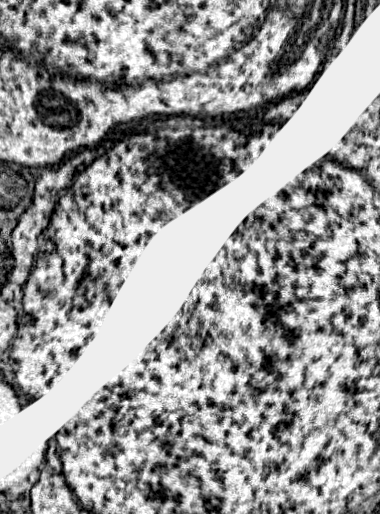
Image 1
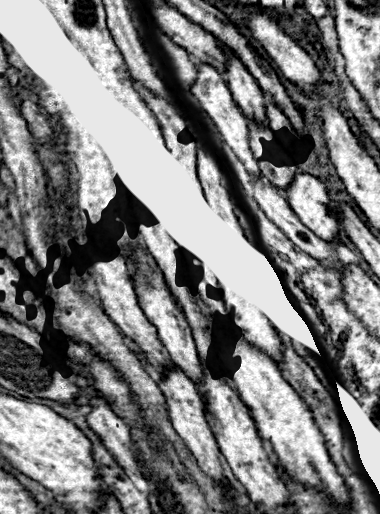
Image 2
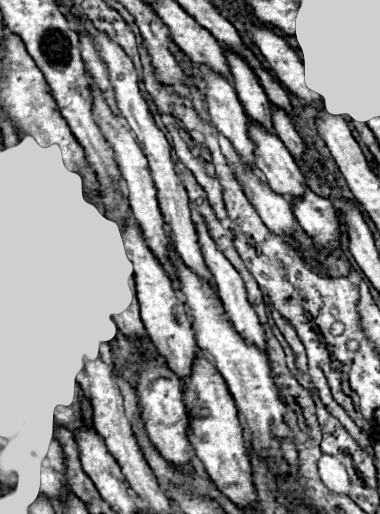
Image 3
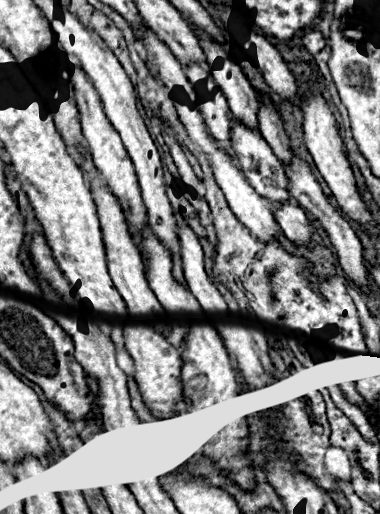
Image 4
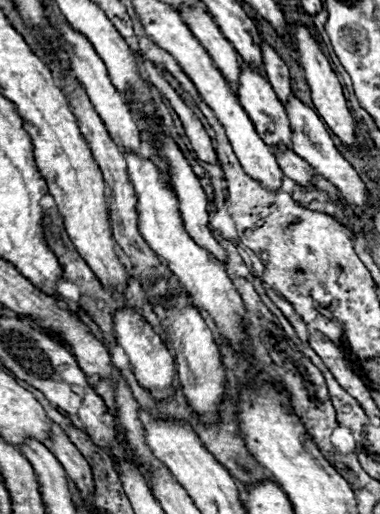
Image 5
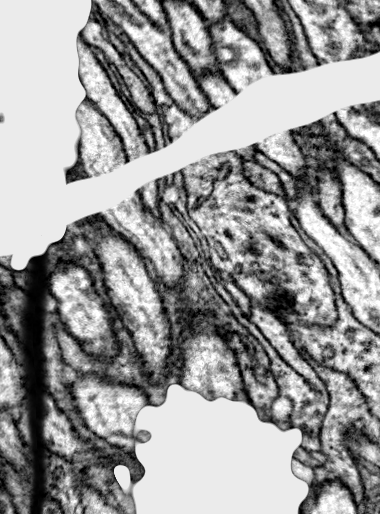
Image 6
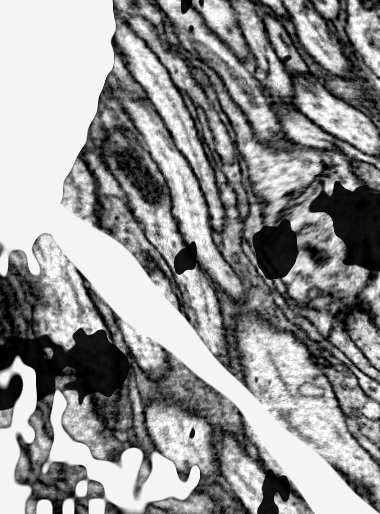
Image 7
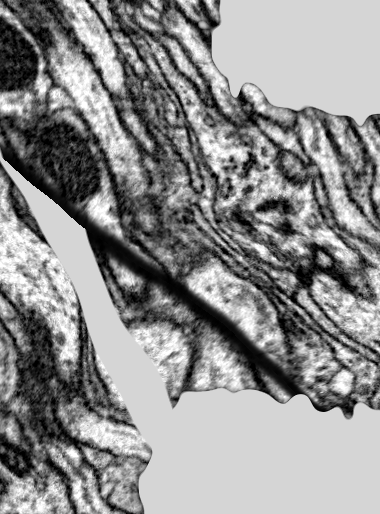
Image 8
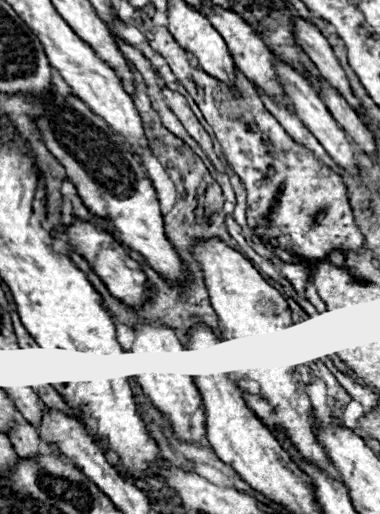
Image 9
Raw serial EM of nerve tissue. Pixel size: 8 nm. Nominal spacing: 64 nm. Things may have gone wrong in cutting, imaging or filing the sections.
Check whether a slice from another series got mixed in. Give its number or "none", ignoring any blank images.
1

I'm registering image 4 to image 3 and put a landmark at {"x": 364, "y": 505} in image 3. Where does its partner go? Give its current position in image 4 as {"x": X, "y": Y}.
{"x": 372, "y": 504}

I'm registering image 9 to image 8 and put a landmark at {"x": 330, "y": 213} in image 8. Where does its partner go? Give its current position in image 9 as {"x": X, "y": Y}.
{"x": 356, "y": 217}

